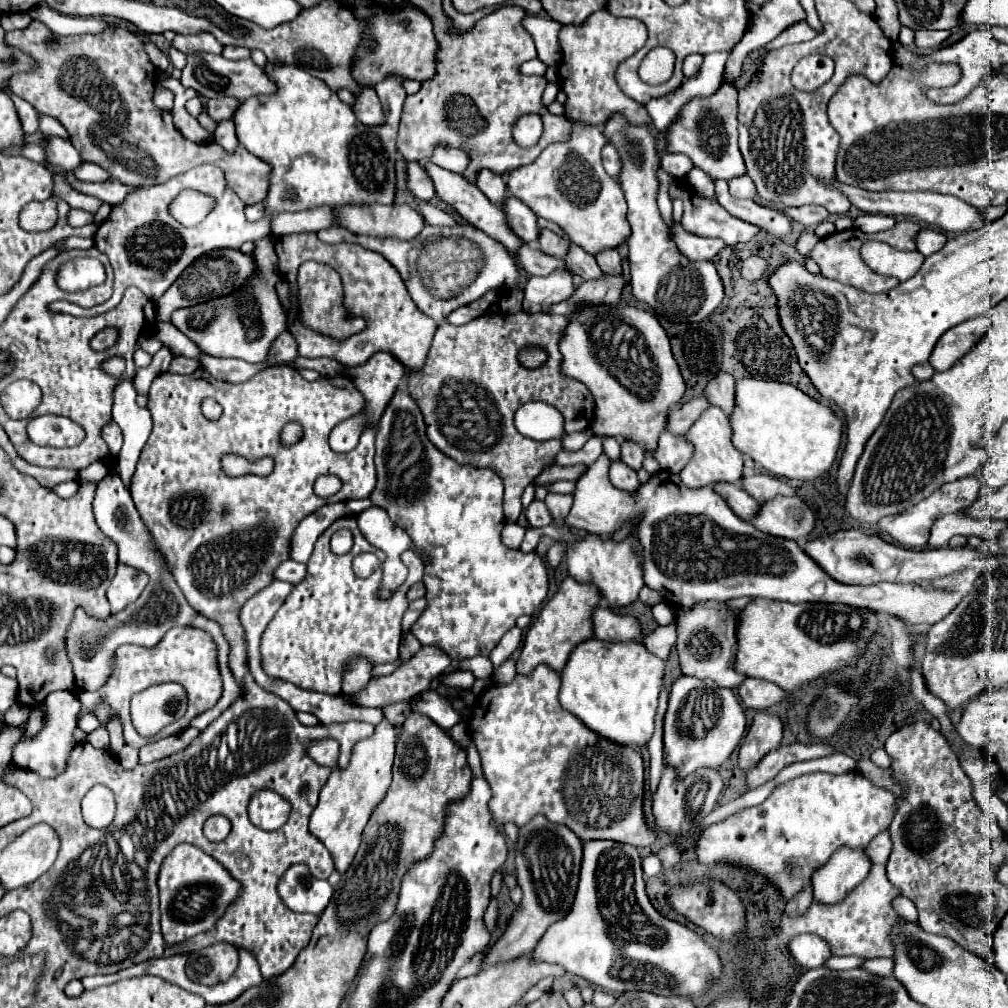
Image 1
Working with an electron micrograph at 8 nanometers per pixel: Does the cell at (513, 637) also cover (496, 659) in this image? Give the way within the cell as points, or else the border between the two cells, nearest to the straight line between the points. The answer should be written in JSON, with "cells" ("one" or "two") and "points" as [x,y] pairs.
{"cells":"one","points":[[504,653]]}

